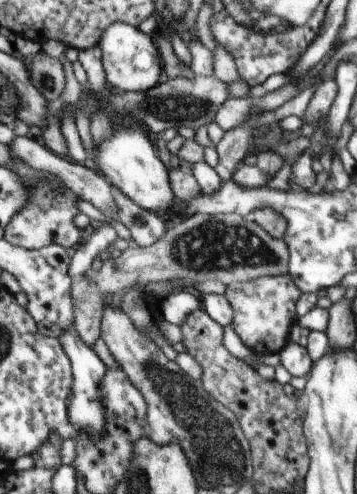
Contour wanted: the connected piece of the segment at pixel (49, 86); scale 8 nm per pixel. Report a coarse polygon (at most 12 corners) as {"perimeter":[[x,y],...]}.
{"perimeter":[[39,52],[29,76],[46,100],[65,87],[60,60]]}

